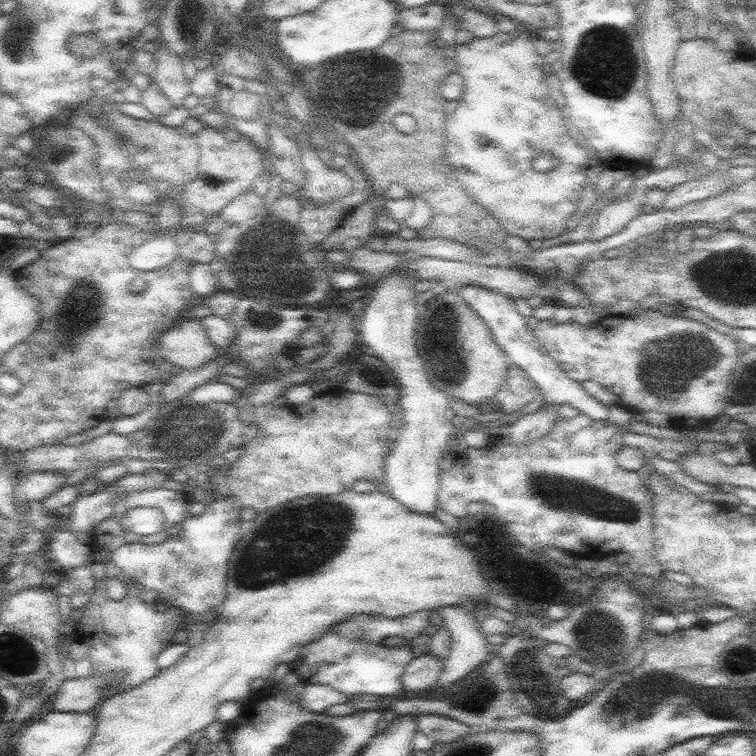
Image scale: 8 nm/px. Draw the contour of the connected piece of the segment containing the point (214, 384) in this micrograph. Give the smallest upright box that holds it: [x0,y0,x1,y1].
[186,377,246,406]

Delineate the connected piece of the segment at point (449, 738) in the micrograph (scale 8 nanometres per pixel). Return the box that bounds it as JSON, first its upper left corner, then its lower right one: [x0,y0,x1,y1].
[416,714,472,743]

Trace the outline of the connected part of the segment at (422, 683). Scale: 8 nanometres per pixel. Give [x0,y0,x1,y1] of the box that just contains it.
[402,653,445,694]

